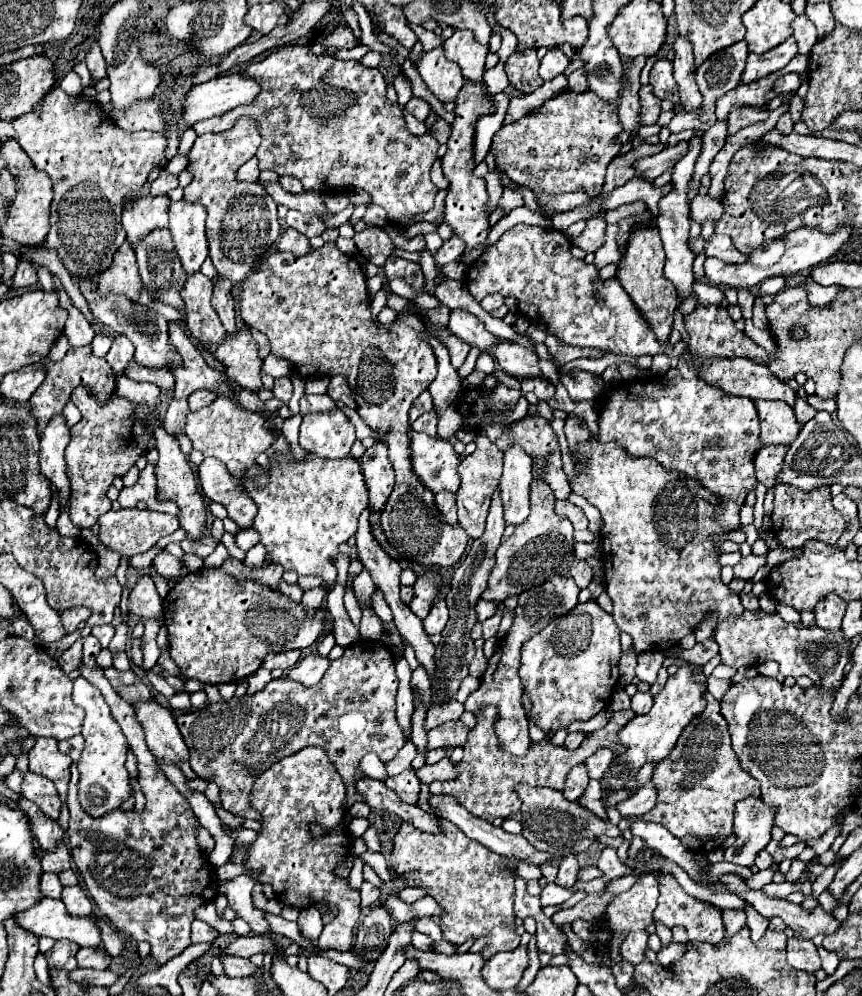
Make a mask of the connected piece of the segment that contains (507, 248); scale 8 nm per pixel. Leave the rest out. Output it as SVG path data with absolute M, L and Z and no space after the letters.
M517 224L509 232L505 232L495 244L487 246L479 260L469 266L467 270L467 288L475 296L477 302L481 302L487 294L501 294L511 296L517 300L517 310L529 318L529 320L545 320L547 334L553 334L563 344L573 346L589 346L589 348L601 348L605 352L613 354L627 354L627 356L657 356L665 354L667 358L675 360L697 360L697 356L689 354L687 344L681 340L677 344L671 342L659 342L655 338L655 332L651 330L651 324L641 316L639 308L633 304L633 300L627 296L623 286L617 278L601 280L599 270L595 264L585 264L585 260L579 260L571 254L571 242L565 234L555 234L555 230L543 230L539 226L527 226Z

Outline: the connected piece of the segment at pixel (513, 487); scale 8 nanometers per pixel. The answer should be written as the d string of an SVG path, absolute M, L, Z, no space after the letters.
M511 446L505 450L499 492L507 525L519 526L529 516L531 464L531 456L519 446Z

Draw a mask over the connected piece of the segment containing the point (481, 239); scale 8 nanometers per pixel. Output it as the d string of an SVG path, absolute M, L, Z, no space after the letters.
M465 82L457 96L457 108L455 108L455 122L451 126L451 136L447 142L447 154L443 156L443 174L449 180L449 194L445 198L445 224L453 230L453 234L461 240L465 240L465 252L461 256L461 262L465 254L469 254L473 248L485 244L489 236L489 210L487 210L487 186L485 180L471 176L471 170L475 168L473 162L473 132L475 122L481 114L489 112L489 96L485 94L485 84L471 84Z

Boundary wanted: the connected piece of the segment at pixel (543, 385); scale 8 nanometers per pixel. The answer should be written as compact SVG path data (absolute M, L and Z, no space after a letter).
M535 378L535 380L521 380L523 392L533 392L539 400L549 400L555 394L555 386L547 378Z

